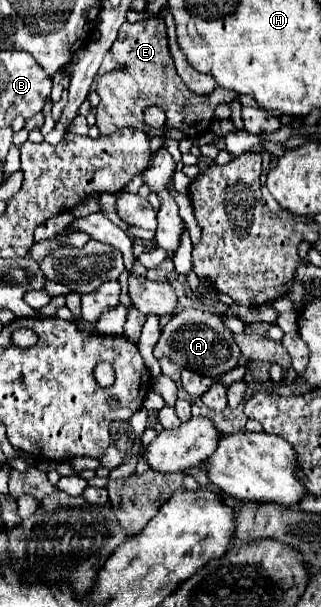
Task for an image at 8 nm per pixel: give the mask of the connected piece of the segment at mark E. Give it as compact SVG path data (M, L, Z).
M142 19L136 23L126 21L110 51L118 61L118 67L98 79L96 93L100 95L100 105L96 107L96 127L100 133L108 135L120 127L144 127L142 109L148 105L158 105L166 111L164 131L180 129L190 137L202 137L208 131L216 105L210 101L210 95L192 93L176 73L168 49L166 23L162 19Z

